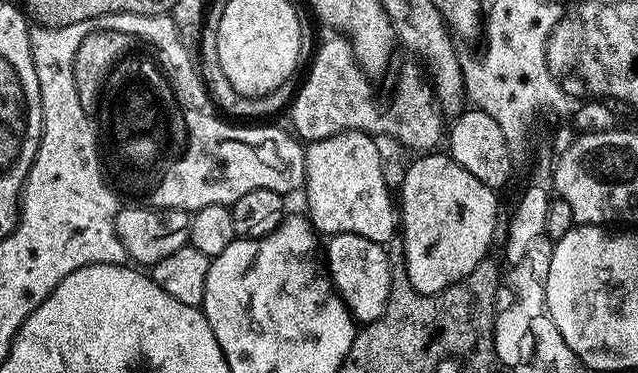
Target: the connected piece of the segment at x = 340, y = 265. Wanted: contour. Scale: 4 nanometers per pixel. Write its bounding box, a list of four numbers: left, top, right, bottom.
[325,234,391,323]

